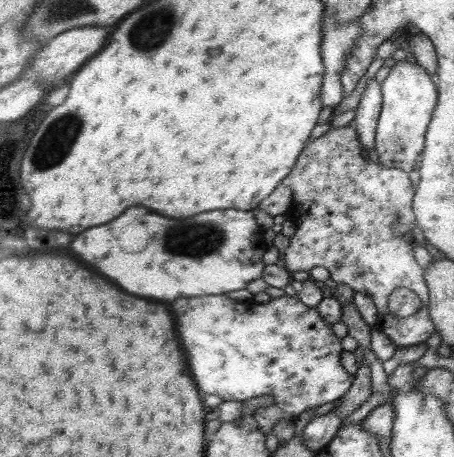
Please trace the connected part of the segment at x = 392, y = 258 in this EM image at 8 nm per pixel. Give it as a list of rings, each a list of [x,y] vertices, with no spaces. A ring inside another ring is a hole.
[[[347,124],[340,128],[330,127],[324,135],[308,142],[282,184],[292,191],[293,204],[288,215],[296,224],[290,245],[282,252],[282,266],[292,273],[309,272],[315,266],[324,266],[334,282],[345,284],[355,292],[365,292],[376,305],[378,324],[383,327],[383,333],[398,348],[428,340],[436,329],[427,309],[430,299],[425,270],[414,259],[412,251],[412,230],[417,223],[413,214],[415,188],[409,173],[390,169],[368,158],[353,125]],[[397,288],[413,290],[421,298],[423,307],[412,316],[397,318],[388,308],[390,293]]]

